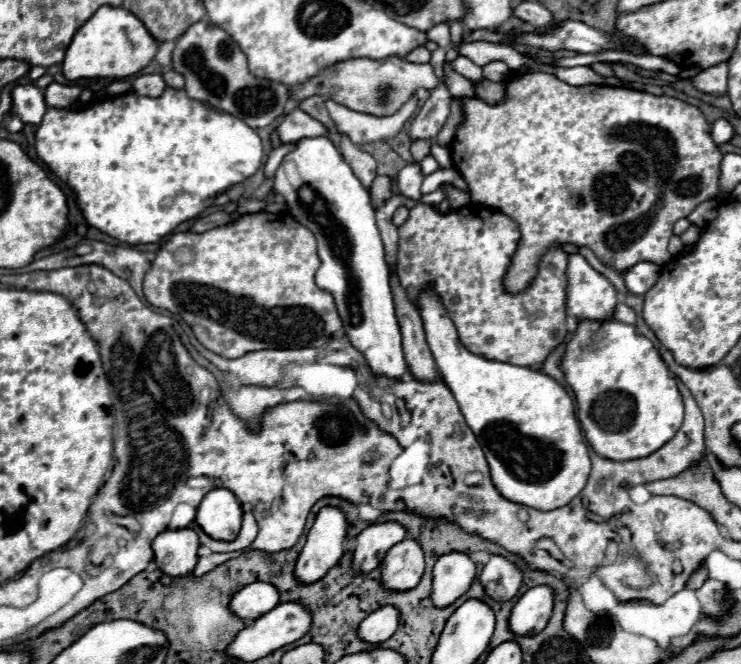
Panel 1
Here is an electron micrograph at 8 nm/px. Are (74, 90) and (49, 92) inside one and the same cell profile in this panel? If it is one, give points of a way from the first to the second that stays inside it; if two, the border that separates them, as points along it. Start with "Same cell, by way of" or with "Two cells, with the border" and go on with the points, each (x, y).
Same cell, by way of (62, 100)

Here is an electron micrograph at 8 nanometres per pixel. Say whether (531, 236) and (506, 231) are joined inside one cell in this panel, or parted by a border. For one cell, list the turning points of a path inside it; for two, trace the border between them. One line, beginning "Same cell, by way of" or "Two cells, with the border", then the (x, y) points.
Two cells, with the border (471, 202), (501, 211), (504, 215), (511, 217), (520, 228), (521, 239), (506, 269), (503, 278), (504, 287)

